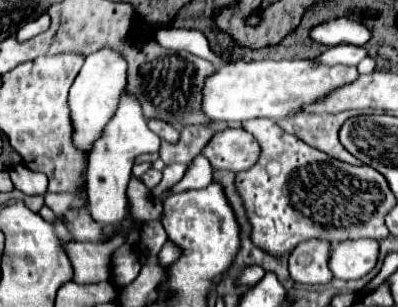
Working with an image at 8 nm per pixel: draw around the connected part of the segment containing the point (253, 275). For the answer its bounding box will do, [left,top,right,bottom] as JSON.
[239,265,265,287]

